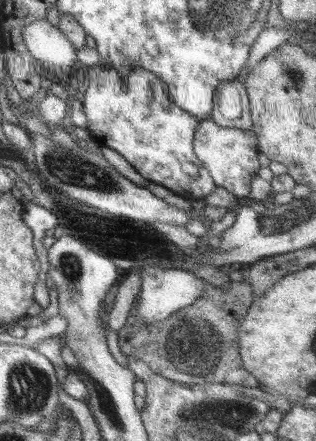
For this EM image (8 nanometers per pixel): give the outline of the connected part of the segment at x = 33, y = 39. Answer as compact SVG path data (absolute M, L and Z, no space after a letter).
M46 19L36 20L22 28L22 39L30 53L45 64L51 75L68 81L71 66L78 60L70 39Z

